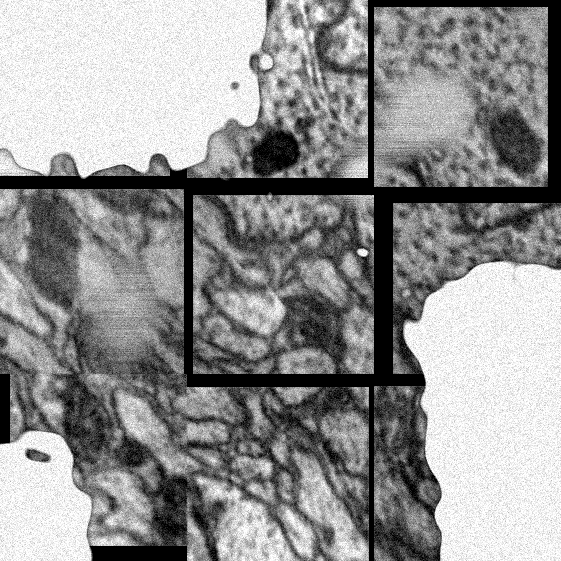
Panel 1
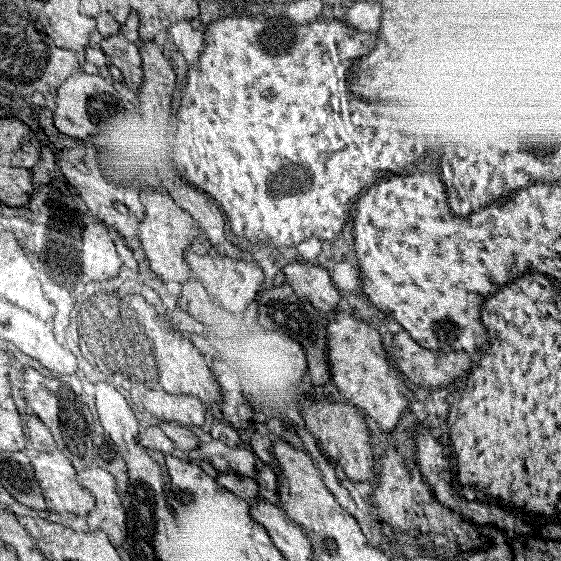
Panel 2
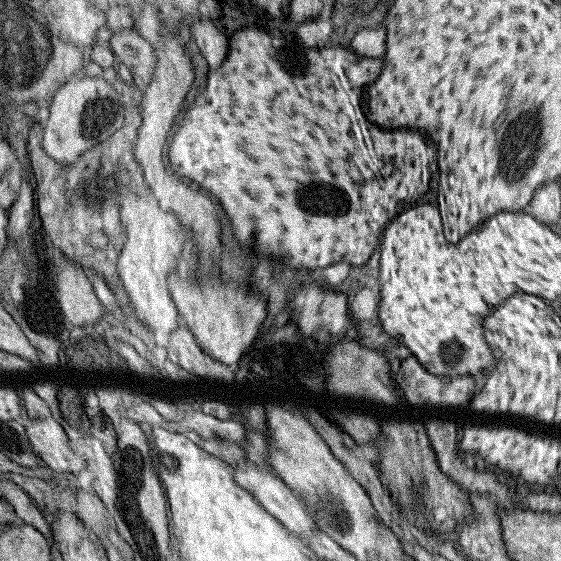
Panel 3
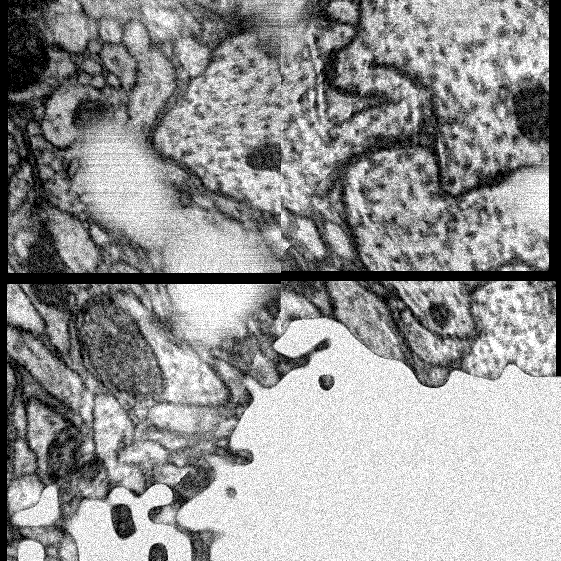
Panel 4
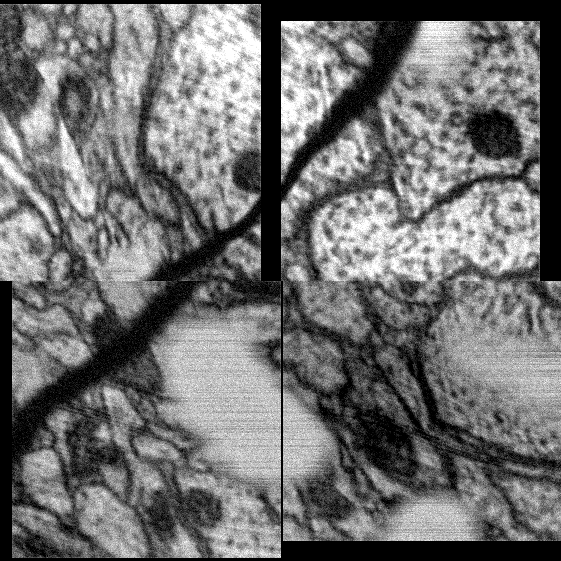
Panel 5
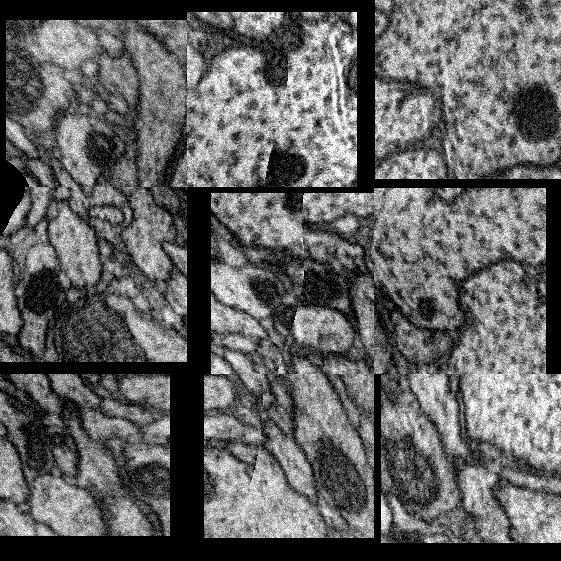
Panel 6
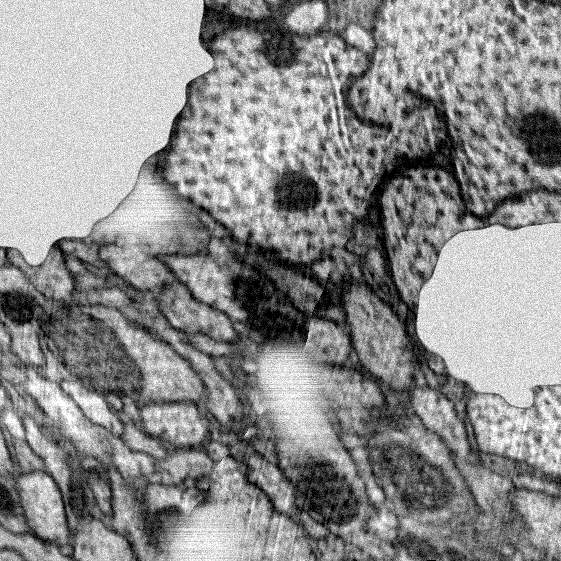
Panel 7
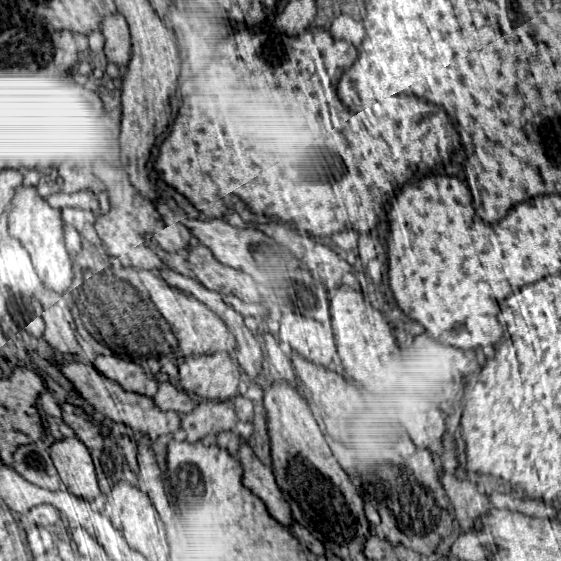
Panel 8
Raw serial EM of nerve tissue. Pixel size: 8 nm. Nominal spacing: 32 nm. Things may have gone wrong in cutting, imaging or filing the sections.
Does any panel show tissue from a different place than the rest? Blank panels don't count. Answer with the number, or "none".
none

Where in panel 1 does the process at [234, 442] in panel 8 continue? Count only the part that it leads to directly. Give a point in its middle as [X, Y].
[268, 492]

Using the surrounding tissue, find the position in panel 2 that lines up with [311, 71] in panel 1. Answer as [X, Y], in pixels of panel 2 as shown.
[337, 105]

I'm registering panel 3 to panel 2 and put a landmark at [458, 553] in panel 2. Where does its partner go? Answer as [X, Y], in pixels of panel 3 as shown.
[455, 530]

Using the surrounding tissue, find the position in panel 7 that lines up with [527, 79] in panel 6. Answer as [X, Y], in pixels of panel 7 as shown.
[528, 103]

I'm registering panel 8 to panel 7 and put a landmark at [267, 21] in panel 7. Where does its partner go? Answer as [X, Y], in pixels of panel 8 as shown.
[262, 24]

